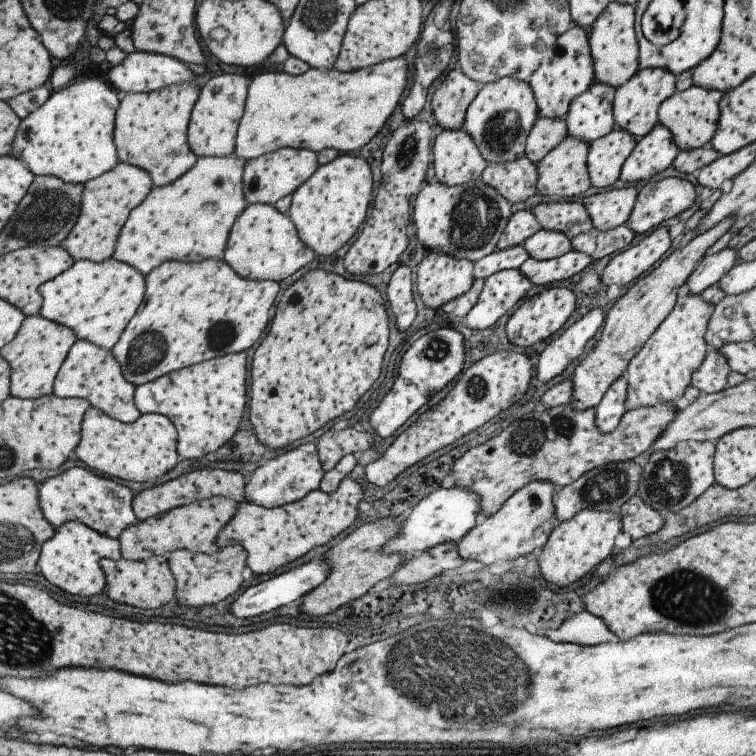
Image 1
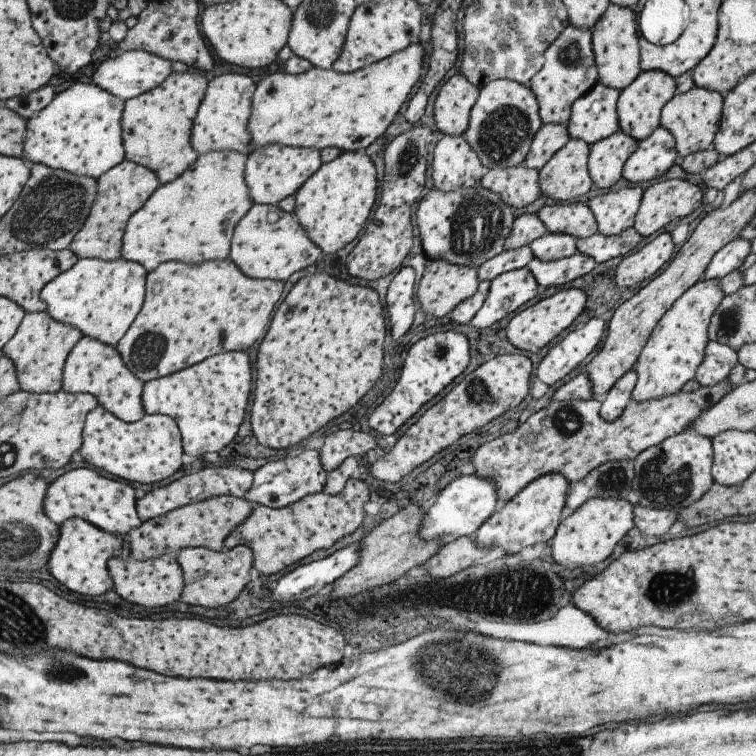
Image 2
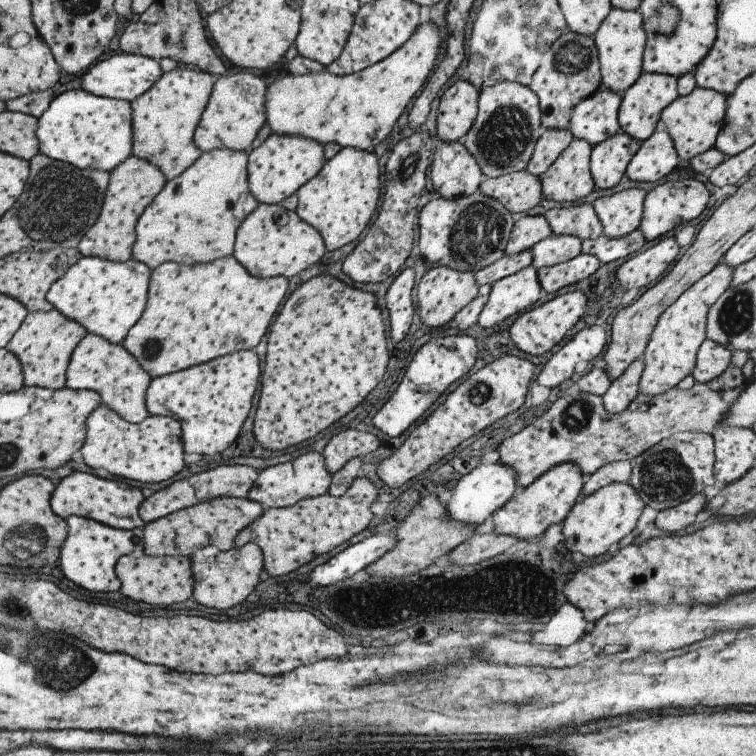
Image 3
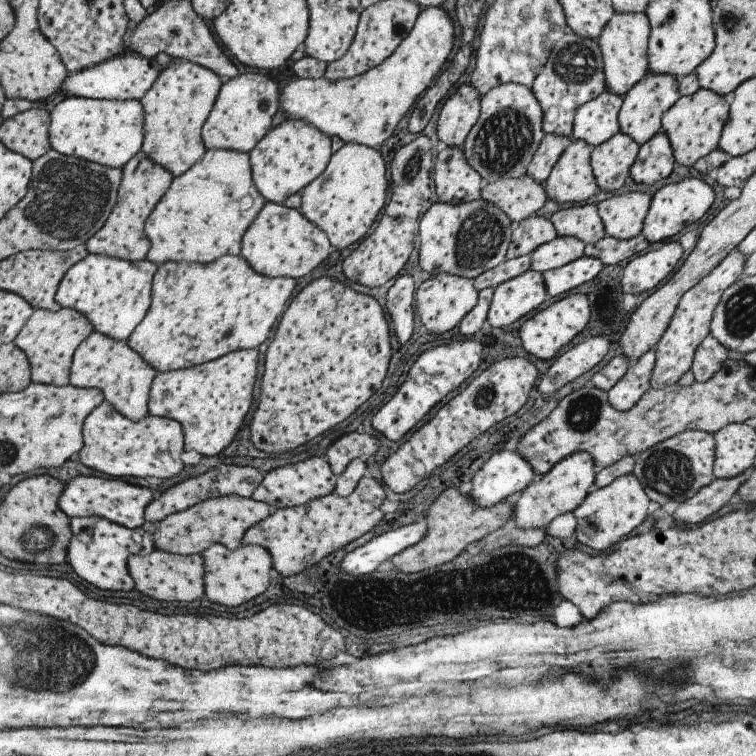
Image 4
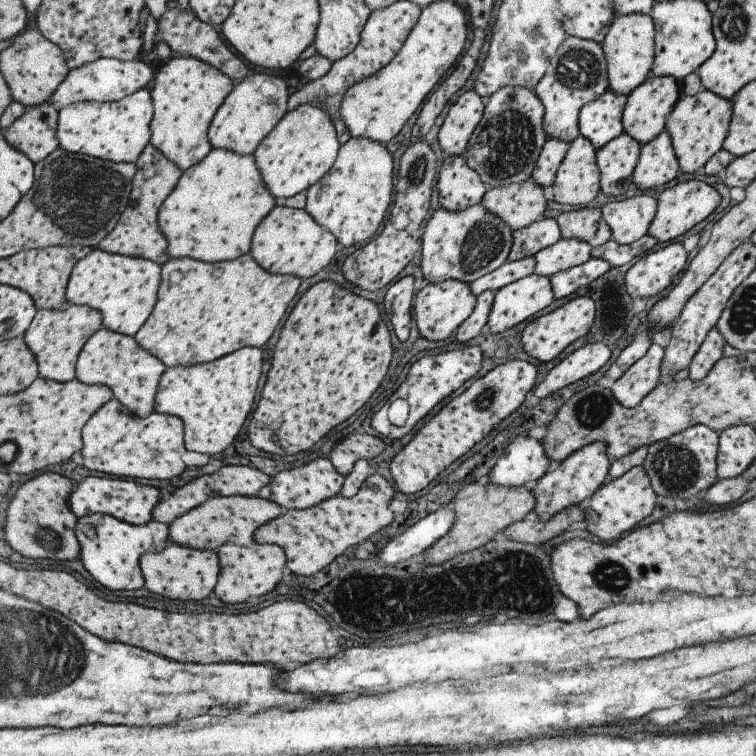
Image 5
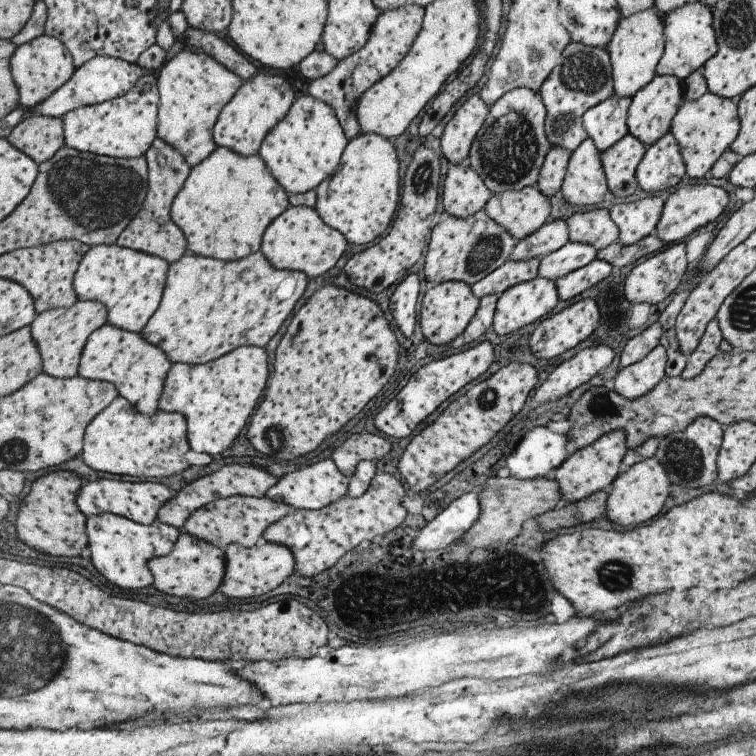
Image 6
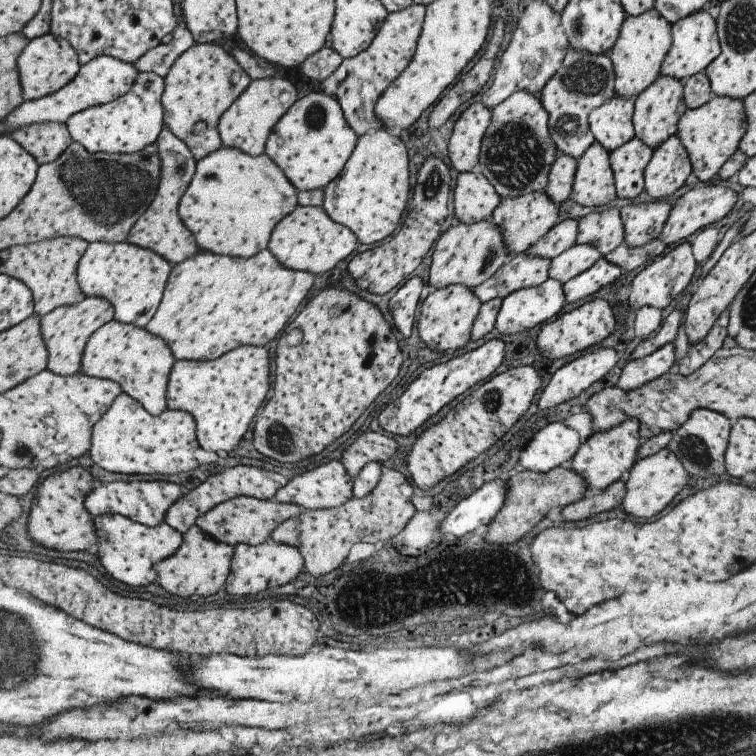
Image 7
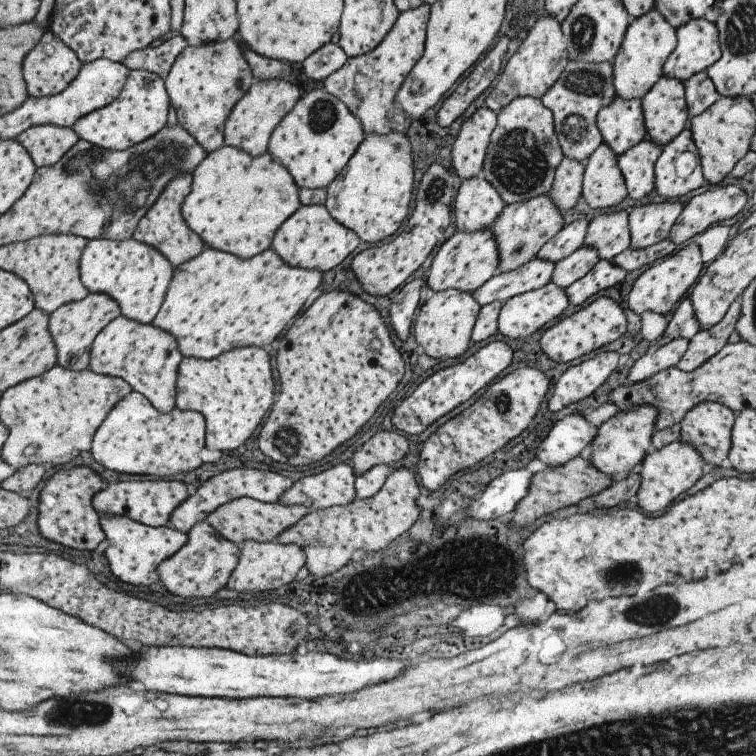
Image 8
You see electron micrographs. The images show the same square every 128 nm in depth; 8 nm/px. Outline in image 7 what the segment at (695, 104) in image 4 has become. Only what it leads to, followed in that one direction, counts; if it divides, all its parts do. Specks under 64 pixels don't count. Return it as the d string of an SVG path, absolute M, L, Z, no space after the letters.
M714 95L696 109L685 109L677 121L676 134L687 151L695 178L709 182L715 173L736 152L738 142L745 134L747 123L742 100Z

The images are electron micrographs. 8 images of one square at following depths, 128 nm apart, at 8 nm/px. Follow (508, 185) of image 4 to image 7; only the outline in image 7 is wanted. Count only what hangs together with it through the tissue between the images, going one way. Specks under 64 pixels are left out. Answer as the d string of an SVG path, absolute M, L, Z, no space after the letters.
M535 191L518 197L501 198L489 220L499 229L508 258L513 258L524 253L559 222L558 208L545 192Z

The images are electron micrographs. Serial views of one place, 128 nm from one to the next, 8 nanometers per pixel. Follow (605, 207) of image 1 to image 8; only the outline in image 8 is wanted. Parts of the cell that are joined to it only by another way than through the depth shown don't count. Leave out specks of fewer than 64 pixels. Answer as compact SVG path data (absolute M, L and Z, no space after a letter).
M681 202L633 206L627 211L630 248L644 249L668 238L673 223L681 214Z

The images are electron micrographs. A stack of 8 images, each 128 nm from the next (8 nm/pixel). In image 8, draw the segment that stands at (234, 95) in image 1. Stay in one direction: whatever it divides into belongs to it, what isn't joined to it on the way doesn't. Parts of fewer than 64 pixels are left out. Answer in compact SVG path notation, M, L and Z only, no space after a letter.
M283 79L254 80L228 114L223 127L224 144L254 157L265 153L272 128L293 108L299 97L297 86Z

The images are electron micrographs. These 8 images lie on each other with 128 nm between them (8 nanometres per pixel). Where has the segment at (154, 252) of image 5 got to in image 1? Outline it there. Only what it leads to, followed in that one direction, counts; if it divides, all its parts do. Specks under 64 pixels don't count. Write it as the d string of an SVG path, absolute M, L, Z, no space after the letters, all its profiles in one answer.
M119 162L111 170L85 181L82 185L78 219L61 247L75 261L85 259L100 263L112 258L117 235L129 212L140 204L153 186L144 170Z

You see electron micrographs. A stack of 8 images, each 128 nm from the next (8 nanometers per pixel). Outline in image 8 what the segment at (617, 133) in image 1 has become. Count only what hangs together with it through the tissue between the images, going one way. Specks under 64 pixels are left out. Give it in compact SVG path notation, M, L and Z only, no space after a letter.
M648 138L617 156L617 166L621 171L629 198L641 200L653 190L654 164L662 147Z

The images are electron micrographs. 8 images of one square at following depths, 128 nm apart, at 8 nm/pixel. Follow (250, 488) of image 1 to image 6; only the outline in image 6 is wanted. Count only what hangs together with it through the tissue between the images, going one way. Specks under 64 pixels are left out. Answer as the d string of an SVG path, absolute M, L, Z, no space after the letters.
M331 459L319 460L315 464L309 464L300 470L287 473L265 491L264 496L278 503L285 503L296 509L319 510L346 494L348 489L348 477L337 470Z

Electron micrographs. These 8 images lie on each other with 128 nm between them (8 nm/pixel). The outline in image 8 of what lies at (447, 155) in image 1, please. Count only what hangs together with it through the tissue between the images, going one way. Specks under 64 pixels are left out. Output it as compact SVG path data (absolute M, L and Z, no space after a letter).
M481 175L464 180L453 200L456 230L487 230L504 205L492 184Z

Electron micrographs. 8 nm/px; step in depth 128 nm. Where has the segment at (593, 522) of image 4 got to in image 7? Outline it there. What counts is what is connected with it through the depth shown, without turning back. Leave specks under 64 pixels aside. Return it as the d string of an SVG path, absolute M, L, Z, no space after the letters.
M663 447L648 457L637 458L633 463L629 470L629 478L624 482L626 491L620 506L626 514L631 514L635 518L643 518L643 520L655 518L685 486L686 479L689 477L680 458L670 453L667 447Z

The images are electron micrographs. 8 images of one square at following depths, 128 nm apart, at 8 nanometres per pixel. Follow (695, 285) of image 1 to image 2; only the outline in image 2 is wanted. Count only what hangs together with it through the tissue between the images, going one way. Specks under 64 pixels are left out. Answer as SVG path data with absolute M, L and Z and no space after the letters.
M735 237L717 250L699 279L723 278L728 272L737 270L750 253L750 242L743 237Z

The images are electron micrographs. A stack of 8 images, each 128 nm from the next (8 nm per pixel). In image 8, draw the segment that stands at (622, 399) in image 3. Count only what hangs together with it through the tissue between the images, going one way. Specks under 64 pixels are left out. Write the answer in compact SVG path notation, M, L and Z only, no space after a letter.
M679 337L651 348L633 363L626 378L632 383L641 382L660 370L675 367L687 350L688 342L686 338Z

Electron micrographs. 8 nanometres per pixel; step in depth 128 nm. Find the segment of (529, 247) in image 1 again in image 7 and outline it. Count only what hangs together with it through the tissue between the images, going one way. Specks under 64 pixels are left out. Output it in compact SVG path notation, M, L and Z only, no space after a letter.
M575 244L550 259L548 278L563 284L593 266L599 257L600 254L594 246Z

